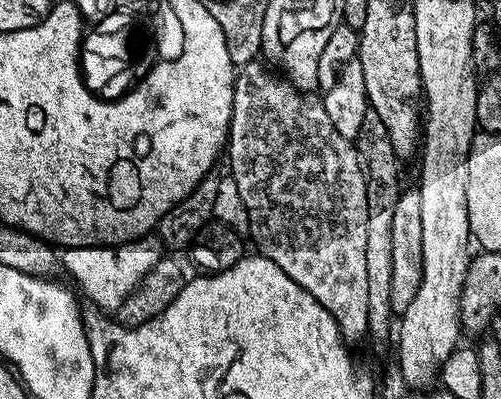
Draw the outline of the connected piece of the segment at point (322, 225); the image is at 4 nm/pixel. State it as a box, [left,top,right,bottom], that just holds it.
[227,59,368,342]

